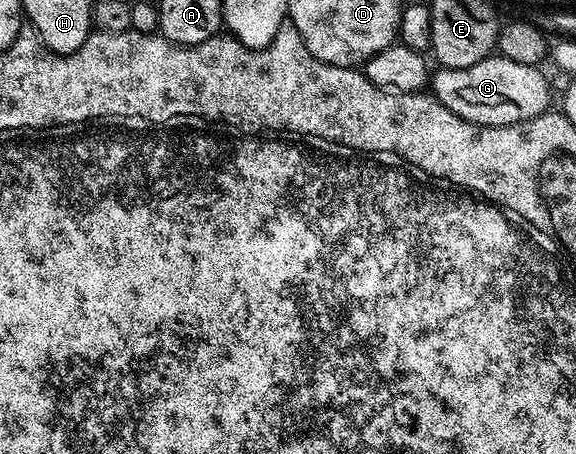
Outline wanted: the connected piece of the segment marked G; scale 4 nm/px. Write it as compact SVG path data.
M490 56L479 60L479 64L471 64L471 68L441 68L432 75L431 93L440 100L447 109L455 112L468 122L480 126L510 126L516 122L526 122L535 116L546 113L550 109L549 101L555 98L547 80L541 75L540 69L527 64L515 64L515 60L507 60L500 56Z

